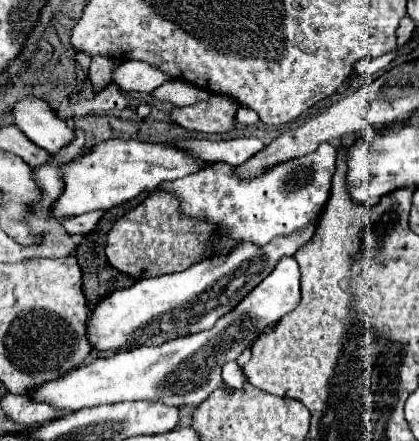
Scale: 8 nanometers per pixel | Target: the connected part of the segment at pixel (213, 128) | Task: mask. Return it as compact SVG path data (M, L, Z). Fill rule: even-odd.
M210 94L208 100L172 108L170 118L186 130L196 132L230 132L236 122L236 112L240 104L232 96Z

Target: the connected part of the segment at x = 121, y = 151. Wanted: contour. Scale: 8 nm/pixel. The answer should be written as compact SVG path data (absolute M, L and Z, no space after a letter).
M108 140L92 146L84 156L78 156L60 166L64 190L52 204L50 214L54 218L70 218L94 210L108 210L136 198L140 192L152 192L160 182L182 178L202 166L202 160L194 160L170 144Z

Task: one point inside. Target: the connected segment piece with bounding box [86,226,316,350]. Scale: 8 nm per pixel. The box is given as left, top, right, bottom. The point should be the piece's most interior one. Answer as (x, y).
(161, 309)

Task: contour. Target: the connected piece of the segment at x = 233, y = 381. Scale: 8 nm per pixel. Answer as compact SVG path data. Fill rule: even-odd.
M226 362L224 364L224 382L230 388L242 388L244 374L242 374L242 368L238 368L236 362Z

